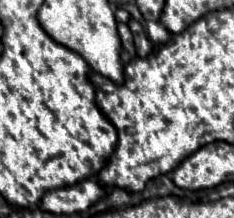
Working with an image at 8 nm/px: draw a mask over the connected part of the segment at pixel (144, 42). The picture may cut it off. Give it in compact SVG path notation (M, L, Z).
M134 19L128 21L128 27L130 27L132 35L134 35L134 47L136 47L138 57L146 57L152 51L152 43L150 43L144 27L138 21L134 21Z

